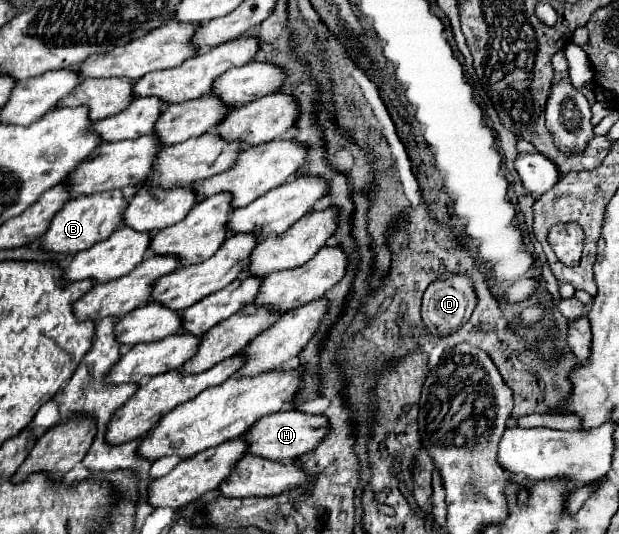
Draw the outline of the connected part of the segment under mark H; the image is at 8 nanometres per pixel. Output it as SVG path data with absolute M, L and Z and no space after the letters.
M278 411L274 415L262 417L258 423L254 423L254 427L250 427L250 431L246 431L246 443L250 443L250 451L252 455L270 459L270 461L278 461L278 463L292 463L294 459L298 459L302 453L314 449L326 435L328 421L322 415L308 415L308 413L300 413L300 411Z

